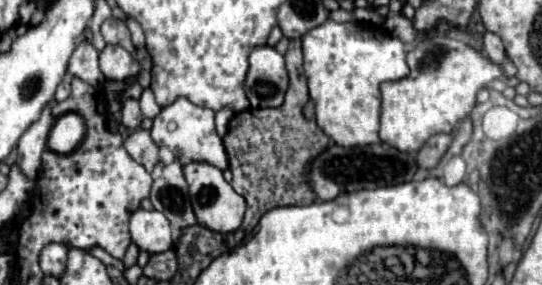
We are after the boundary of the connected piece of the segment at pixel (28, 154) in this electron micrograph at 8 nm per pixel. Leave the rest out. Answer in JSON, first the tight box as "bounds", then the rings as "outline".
{"bounds":[17,104,55,178],"outline":[[[49,104],[41,112],[41,118],[33,122],[33,126],[29,126],[29,130],[25,130],[25,134],[19,138],[17,164],[29,178],[37,178],[41,170],[41,154],[47,146],[47,136],[53,122],[55,118],[51,116],[51,104]]]}

